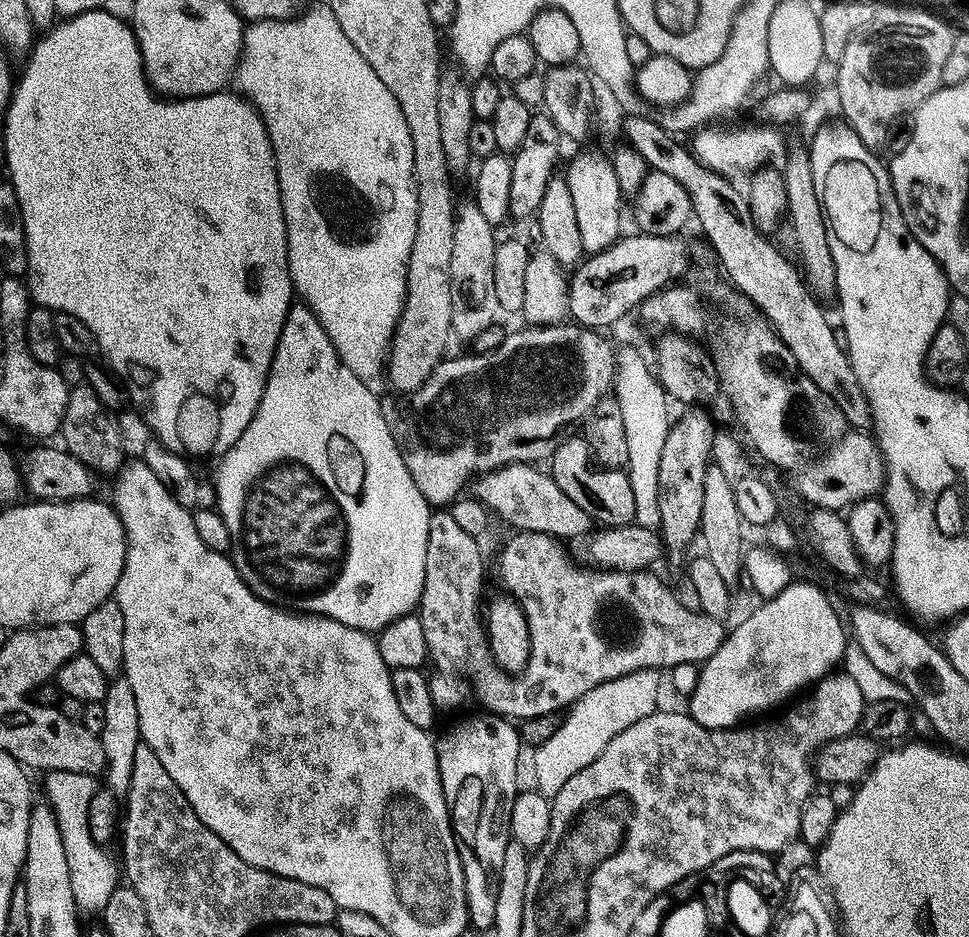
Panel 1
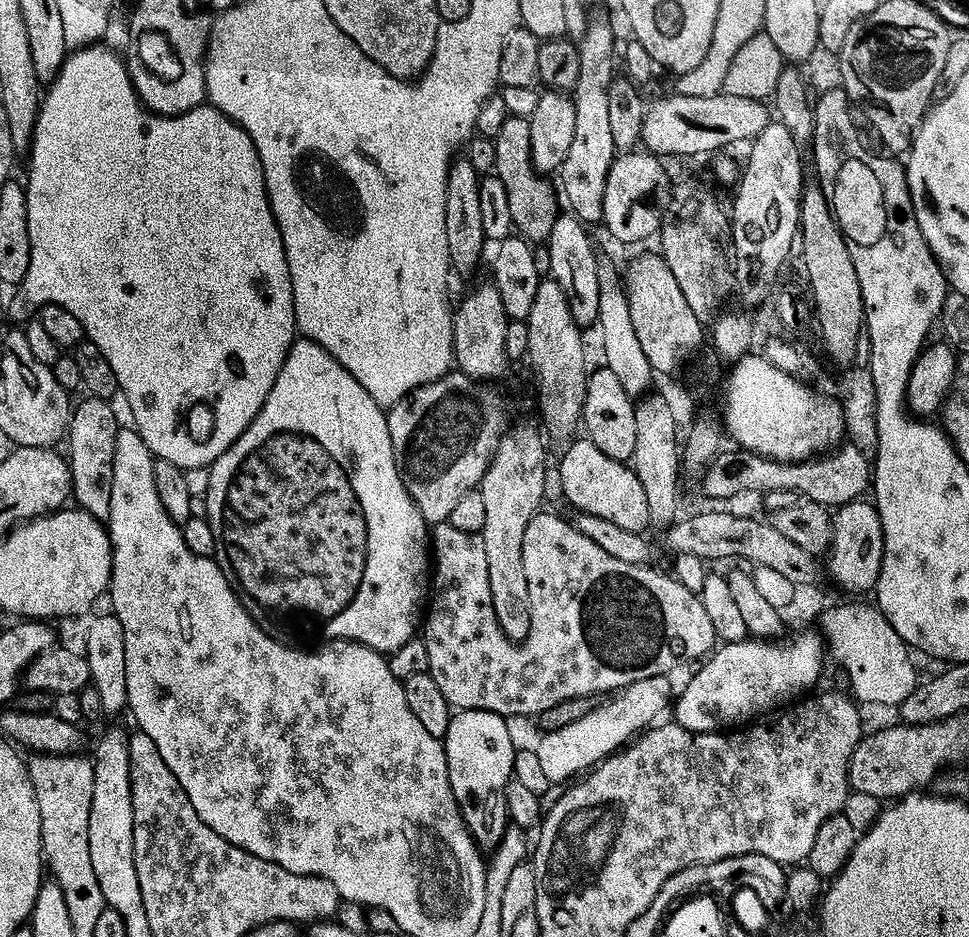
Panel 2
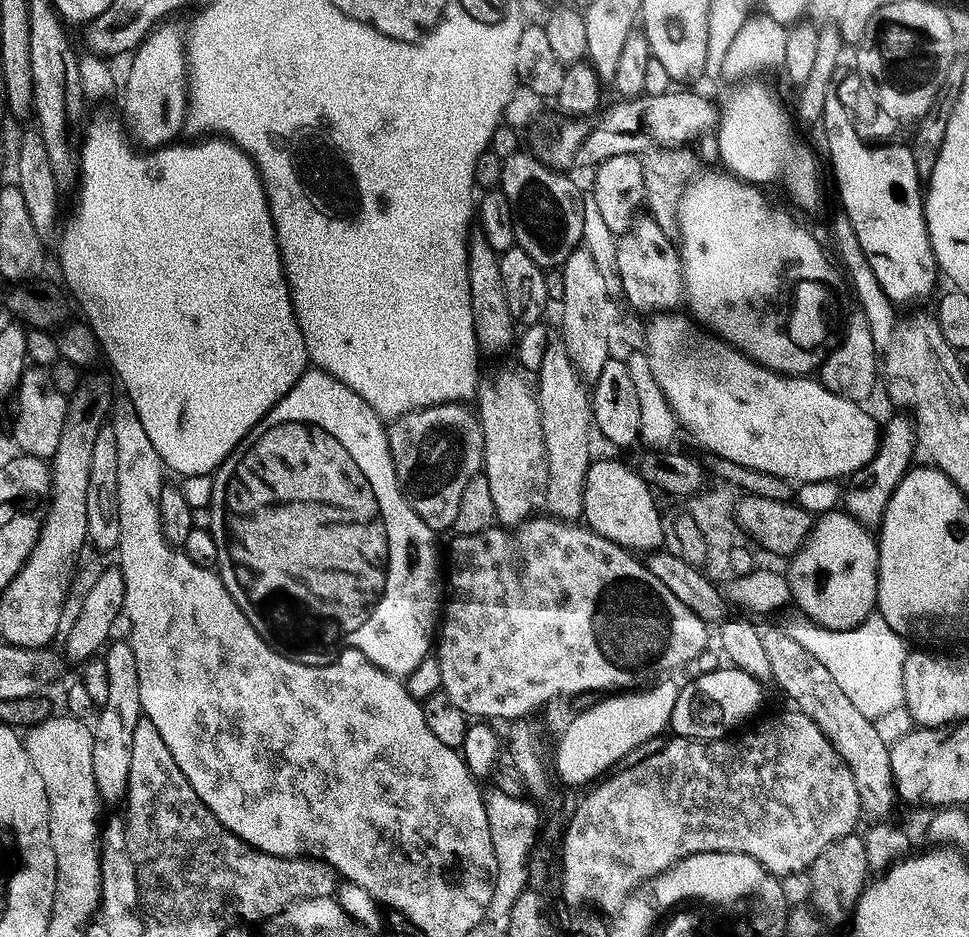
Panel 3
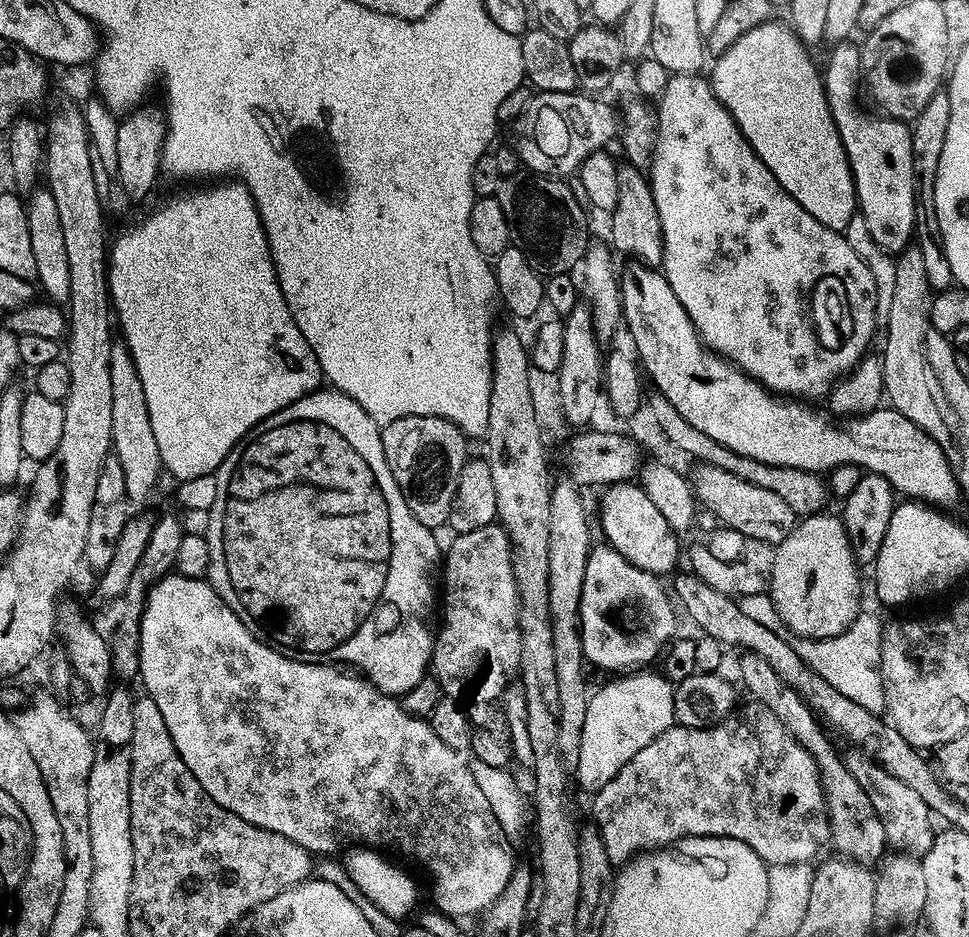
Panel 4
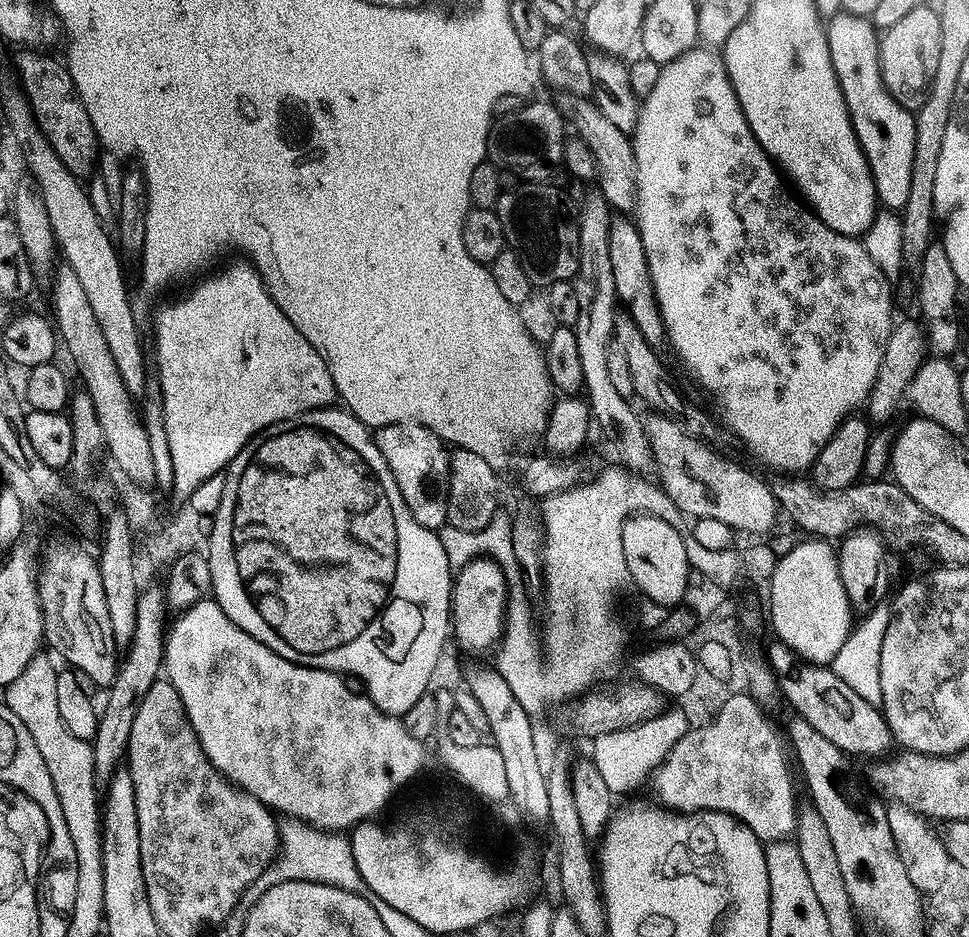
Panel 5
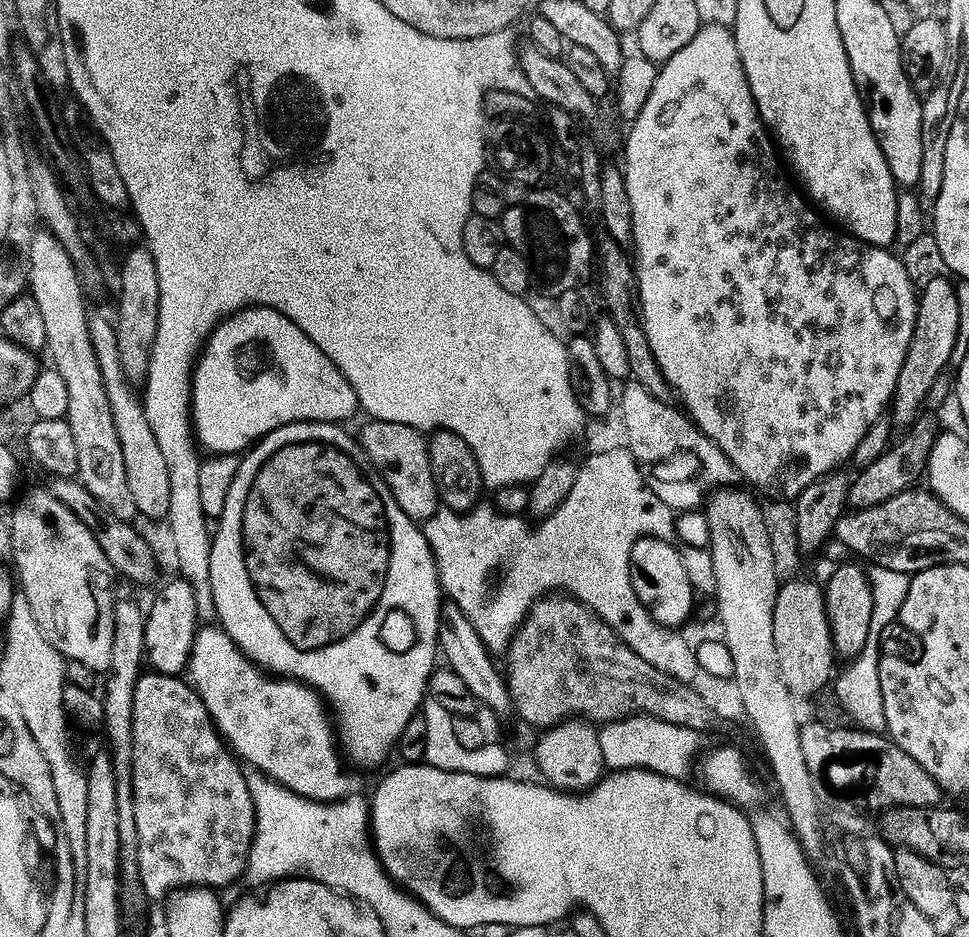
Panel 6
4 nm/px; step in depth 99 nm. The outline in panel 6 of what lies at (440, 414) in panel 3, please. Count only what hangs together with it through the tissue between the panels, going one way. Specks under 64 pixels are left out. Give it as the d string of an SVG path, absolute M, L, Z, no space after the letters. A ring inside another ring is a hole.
M369 419L358 431L360 448L364 451L364 460L386 482L394 494L398 505L410 519L423 522L436 513L438 493L434 474L430 470L430 456L425 433L418 428L411 428L402 422L386 422Z

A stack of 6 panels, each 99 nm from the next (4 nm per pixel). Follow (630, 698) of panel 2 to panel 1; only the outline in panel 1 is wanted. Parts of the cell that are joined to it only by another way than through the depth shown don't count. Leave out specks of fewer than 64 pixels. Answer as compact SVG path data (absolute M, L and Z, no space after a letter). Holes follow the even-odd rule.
M654 668L634 670L622 674L610 682L602 682L594 686L594 690L577 700L567 709L564 721L552 732L552 737L544 745L535 749L536 788L545 796L551 798L578 770L590 766L597 754L610 743L626 726L634 726L642 718L657 711L660 700L661 673Z

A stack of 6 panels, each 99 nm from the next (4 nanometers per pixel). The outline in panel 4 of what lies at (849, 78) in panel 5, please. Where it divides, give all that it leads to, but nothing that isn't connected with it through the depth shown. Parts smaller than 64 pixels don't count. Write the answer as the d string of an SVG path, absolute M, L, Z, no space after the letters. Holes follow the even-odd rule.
M837 43L828 56L828 69L822 72L824 93L832 121L844 143L848 165L852 167L857 207L867 222L871 238L887 252L900 252L909 245L915 233L914 162L912 129L905 121L880 116L867 116L856 101L856 83L862 80L860 53L855 47Z

